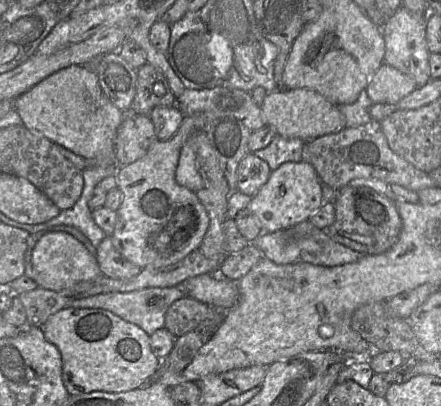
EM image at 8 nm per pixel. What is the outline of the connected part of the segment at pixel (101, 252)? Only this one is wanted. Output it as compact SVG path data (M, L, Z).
M106 235L96 248L96 259L101 274L114 279L129 279L140 273L141 268L126 260Z

